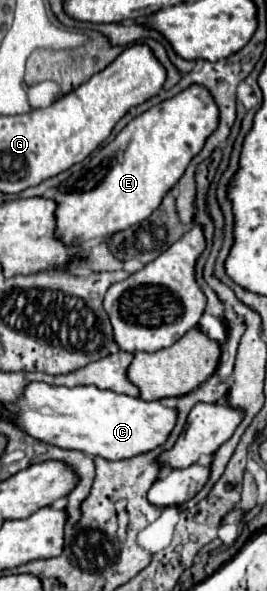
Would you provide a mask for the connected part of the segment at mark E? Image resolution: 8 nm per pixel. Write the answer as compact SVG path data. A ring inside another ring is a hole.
M190 85L188 89L184 89L182 93L174 95L172 99L166 99L164 103L154 105L154 107L150 107L148 111L144 111L142 115L134 117L134 119L114 137L112 143L108 143L108 145L104 145L102 149L98 149L98 153L94 153L94 155L88 159L88 163L86 163L80 171L74 171L74 173L58 187L58 191L56 191L56 195L54 195L54 201L58 203L58 209L56 209L56 233L58 233L58 237L60 237L66 245L80 245L80 243L84 243L84 241L88 241L88 239L104 237L104 235L108 235L108 233L116 233L116 231L128 229L130 225L136 225L136 223L142 223L144 219L148 219L148 217L152 215L152 211L160 205L162 197L164 197L164 195L178 183L178 179L184 175L188 163L202 151L206 139L216 131L216 121L220 121L220 111L216 109L216 101L212 101L212 95L208 93L208 89L204 89L204 85Z

